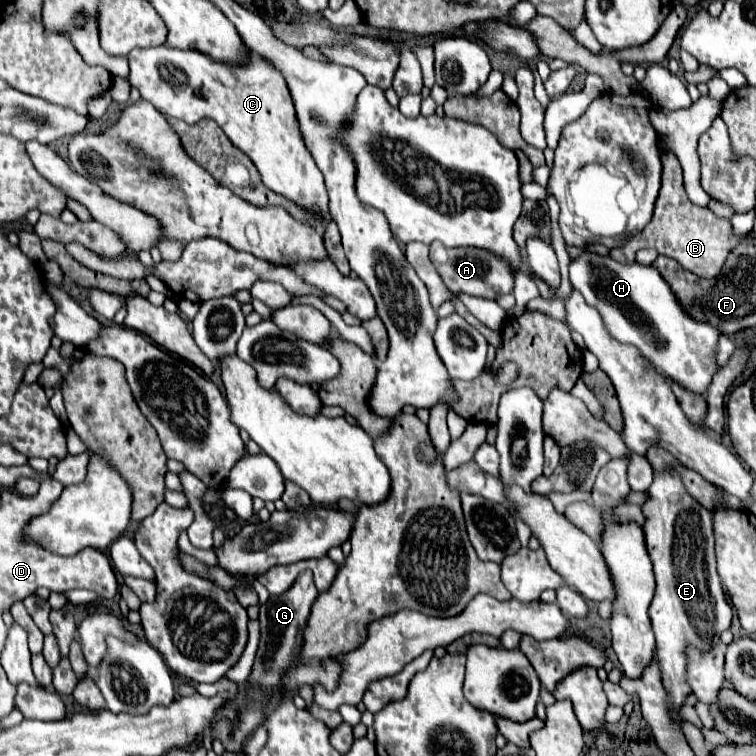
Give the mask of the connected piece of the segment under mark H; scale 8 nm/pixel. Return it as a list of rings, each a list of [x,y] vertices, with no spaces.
[[[585,253],[577,261],[571,261],[569,277],[573,289],[581,291],[585,301],[601,311],[607,329],[617,341],[635,345],[663,377],[677,381],[693,393],[705,395],[719,367],[715,361],[719,333],[711,325],[693,321],[677,305],[677,297],[673,297],[673,291],[665,285],[657,269],[639,263],[621,265],[611,257]]]

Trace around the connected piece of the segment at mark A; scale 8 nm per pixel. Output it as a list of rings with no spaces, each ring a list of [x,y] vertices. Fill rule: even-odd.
[[[435,241],[431,245],[431,261],[445,285],[455,293],[463,291],[469,295],[495,299],[499,293],[513,291],[513,273],[509,273],[509,265],[505,265],[505,261],[497,261],[491,253],[481,253],[481,249],[449,249]]]

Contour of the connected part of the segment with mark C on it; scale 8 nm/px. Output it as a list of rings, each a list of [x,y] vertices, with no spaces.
[[[149,47],[149,49],[133,49],[129,53],[129,83],[141,93],[145,101],[149,101],[159,113],[167,117],[181,119],[189,125],[201,121],[201,119],[213,119],[223,133],[229,137],[229,141],[241,149],[257,167],[257,171],[263,177],[263,185],[271,189],[277,195],[283,195],[287,201],[293,201],[301,209],[317,209],[321,215],[321,221],[317,225],[319,231],[325,231],[327,223],[331,221],[329,207],[327,207],[327,191],[321,177],[321,171],[317,165],[313,165],[313,157],[309,157],[309,151],[305,149],[297,125],[297,115],[293,107],[293,99],[287,87],[287,81],[281,77],[281,73],[273,67],[271,61],[265,61],[265,57],[249,51],[249,61],[245,65],[227,65],[217,63],[209,55],[199,53],[195,49],[173,49],[173,47]]]

